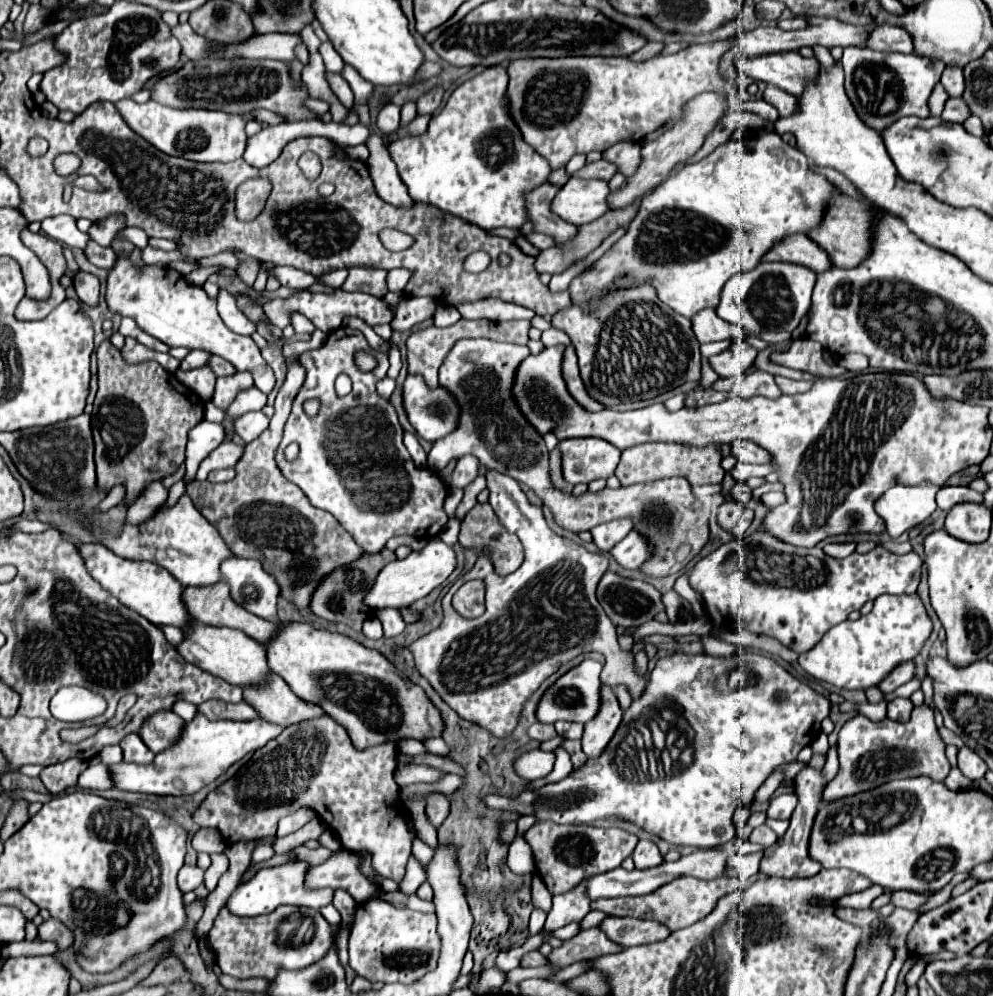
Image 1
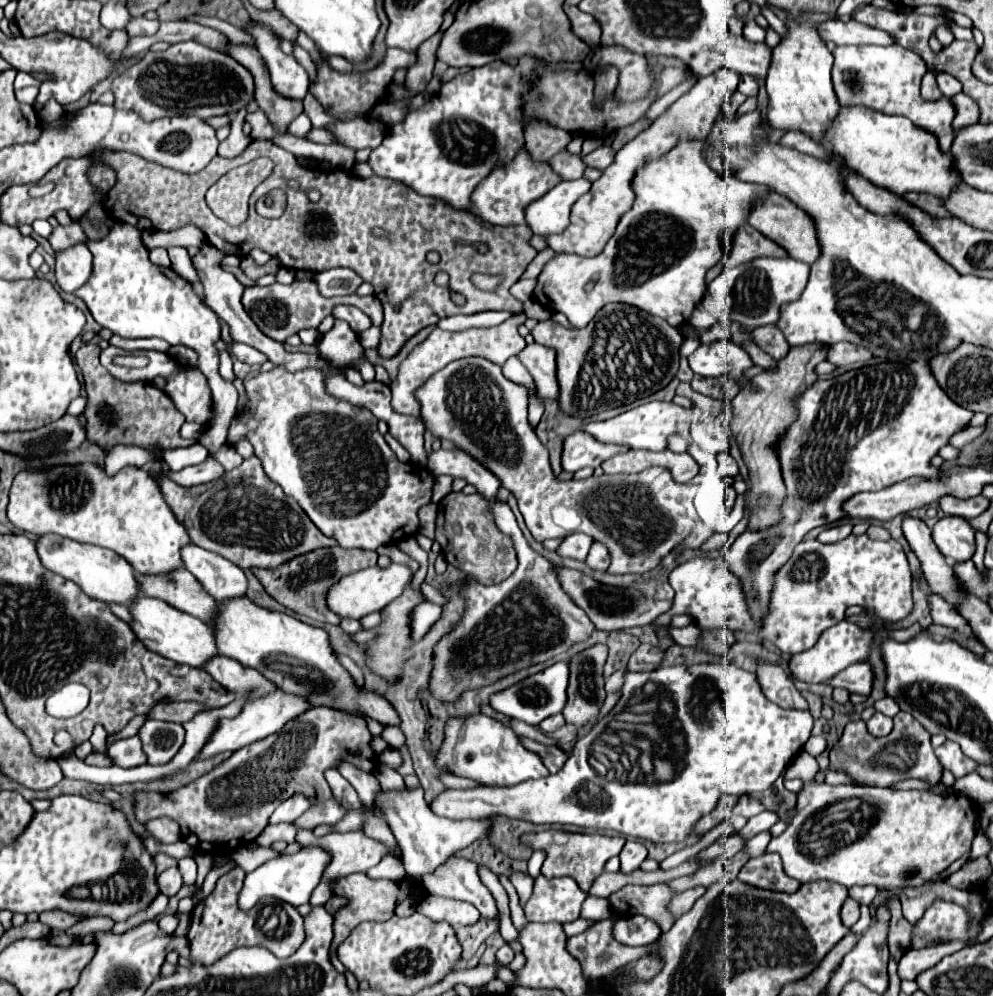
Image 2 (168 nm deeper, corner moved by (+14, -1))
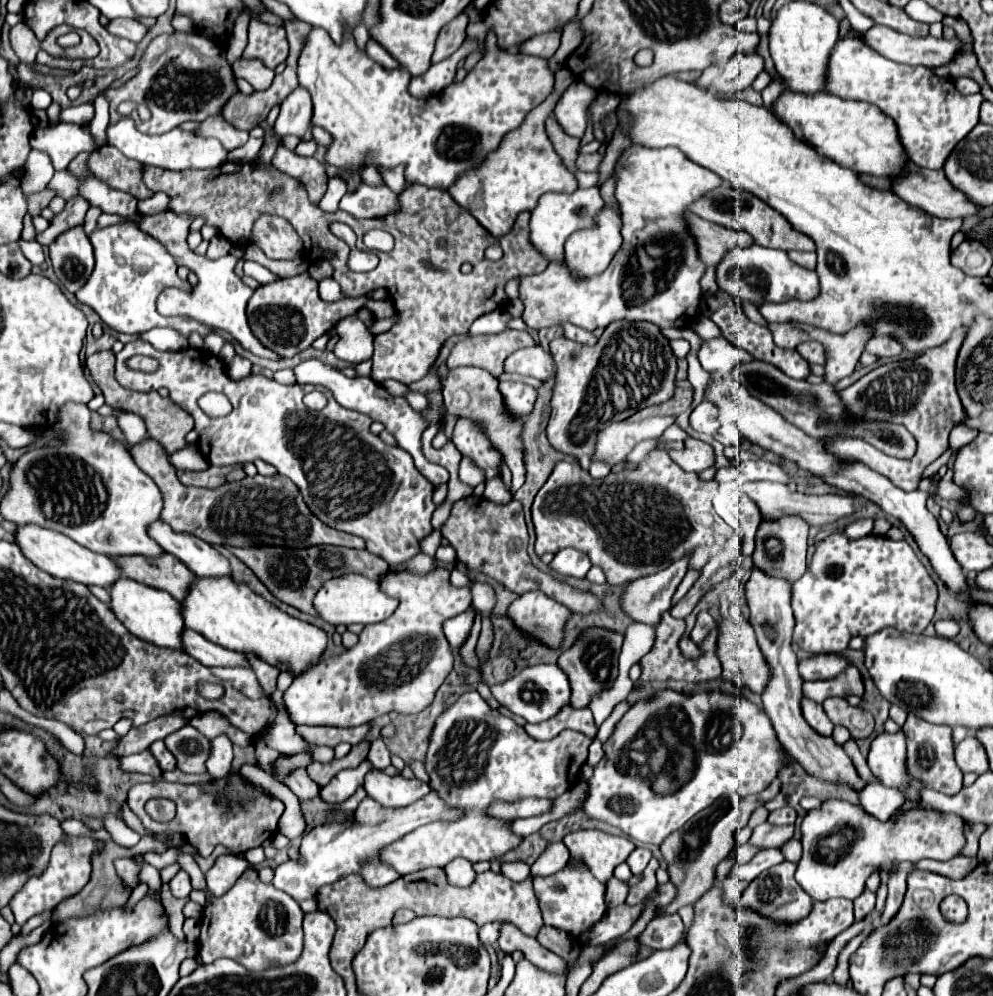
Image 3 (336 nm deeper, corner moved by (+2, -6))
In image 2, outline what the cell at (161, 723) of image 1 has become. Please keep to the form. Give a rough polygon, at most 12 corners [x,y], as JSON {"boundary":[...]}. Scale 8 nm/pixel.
{"boundary":[[146,720],[138,732],[148,764],[170,762],[184,728]]}

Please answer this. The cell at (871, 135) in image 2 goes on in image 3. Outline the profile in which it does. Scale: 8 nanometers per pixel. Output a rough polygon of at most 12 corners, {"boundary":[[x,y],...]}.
{"boundary":[[784,89],[770,111],[838,165],[900,177],[896,125],[876,105]]}

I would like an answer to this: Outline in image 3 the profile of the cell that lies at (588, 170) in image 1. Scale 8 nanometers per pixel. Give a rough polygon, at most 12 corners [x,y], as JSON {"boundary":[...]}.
{"boundary":[[554,115],[546,133],[570,171],[576,171],[580,139],[566,135]]}

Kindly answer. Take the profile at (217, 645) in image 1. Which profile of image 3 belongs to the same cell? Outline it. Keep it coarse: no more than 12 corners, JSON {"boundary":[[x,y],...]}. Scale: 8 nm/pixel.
{"boundary":[[120,577],[110,609],[130,633],[182,649],[170,593]]}

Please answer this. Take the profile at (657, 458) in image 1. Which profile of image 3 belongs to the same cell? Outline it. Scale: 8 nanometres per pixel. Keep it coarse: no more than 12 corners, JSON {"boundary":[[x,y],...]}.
{"boundary":[[694,437],[670,457],[684,471],[714,465],[714,449]]}

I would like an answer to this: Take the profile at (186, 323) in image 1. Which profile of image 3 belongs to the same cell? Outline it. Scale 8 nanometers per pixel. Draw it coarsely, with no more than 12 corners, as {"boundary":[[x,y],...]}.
{"boundary":[[124,221],[90,233],[96,265],[78,303],[118,333],[212,327],[162,317],[178,279],[156,239]]}

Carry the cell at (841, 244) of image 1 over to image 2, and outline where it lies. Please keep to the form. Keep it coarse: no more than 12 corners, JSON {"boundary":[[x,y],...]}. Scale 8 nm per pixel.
{"boundary":[[770,194],[748,224],[794,260],[820,258],[816,222],[786,196]]}

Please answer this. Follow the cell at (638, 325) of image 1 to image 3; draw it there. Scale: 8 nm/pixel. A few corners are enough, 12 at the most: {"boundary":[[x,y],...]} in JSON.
{"boundary":[[652,323],[550,341],[546,435],[590,467],[600,429],[674,393]]}

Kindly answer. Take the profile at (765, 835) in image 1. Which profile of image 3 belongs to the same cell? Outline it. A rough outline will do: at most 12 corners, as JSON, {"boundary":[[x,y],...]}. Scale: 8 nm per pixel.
{"boundary":[[792,807],[774,809],[768,817],[772,825],[792,825]]}

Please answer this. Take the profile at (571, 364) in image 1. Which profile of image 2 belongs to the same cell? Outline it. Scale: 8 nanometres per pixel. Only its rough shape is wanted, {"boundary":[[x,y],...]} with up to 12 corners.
{"boundary":[[528,344],[520,362],[540,398],[558,400],[556,352]]}

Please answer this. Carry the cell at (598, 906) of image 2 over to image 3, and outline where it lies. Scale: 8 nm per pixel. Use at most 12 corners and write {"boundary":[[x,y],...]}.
{"boundary":[[624,881],[606,883],[608,907],[622,905],[628,895]]}

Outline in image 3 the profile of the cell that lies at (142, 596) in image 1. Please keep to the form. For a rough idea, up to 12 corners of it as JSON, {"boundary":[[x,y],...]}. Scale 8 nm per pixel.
{"boundary":[[18,525],[24,557],[58,579],[108,587],[118,565],[40,525]]}

